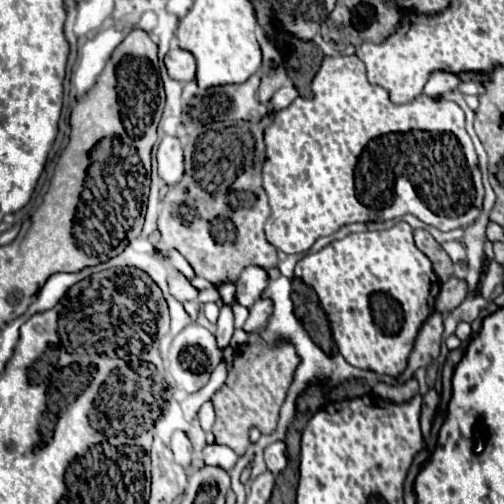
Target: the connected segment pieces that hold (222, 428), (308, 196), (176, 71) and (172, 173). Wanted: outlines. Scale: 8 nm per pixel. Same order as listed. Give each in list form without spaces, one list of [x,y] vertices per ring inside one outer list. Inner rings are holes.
[[[249,334],[249,342],[237,350],[223,388],[211,398],[215,406],[215,442],[233,448],[241,456],[247,450],[251,426],[257,426],[265,434],[273,432],[297,362],[299,358],[293,346],[279,342],[277,348],[269,348],[259,336]]]
[[[325,56],[317,76],[313,78],[311,90],[313,90],[315,98],[295,98],[291,102],[291,106],[287,106],[285,110],[279,110],[273,116],[271,126],[265,128],[265,146],[267,146],[267,150],[265,150],[265,164],[263,164],[263,188],[265,188],[265,192],[269,196],[269,204],[273,208],[273,214],[265,224],[265,234],[267,234],[267,240],[277,250],[281,250],[285,254],[307,252],[317,238],[329,236],[335,230],[339,230],[341,226],[351,224],[351,222],[385,222],[385,220],[393,220],[393,218],[399,218],[399,216],[405,216],[405,214],[413,214],[419,220],[423,220],[425,224],[431,224],[437,230],[449,232],[449,230],[455,230],[455,228],[463,230],[463,228],[471,226],[477,220],[477,216],[481,214],[481,206],[477,204],[477,200],[483,200],[481,170],[479,170],[479,164],[477,164],[477,154],[473,150],[471,138],[467,136],[467,130],[465,130],[465,114],[455,102],[439,98],[437,104],[435,104],[429,96],[419,94],[409,104],[401,104],[401,106],[393,104],[389,100],[389,94],[381,86],[369,84],[369,80],[365,76],[365,66],[357,56],[333,56],[333,58]]]
[[[171,48],[165,56],[165,66],[167,66],[167,72],[173,80],[177,82],[191,82],[195,80],[195,58],[191,52],[187,50],[181,50],[181,48]]]
[[[165,136],[157,148],[159,176],[167,184],[177,184],[183,176],[183,146],[177,136]]]

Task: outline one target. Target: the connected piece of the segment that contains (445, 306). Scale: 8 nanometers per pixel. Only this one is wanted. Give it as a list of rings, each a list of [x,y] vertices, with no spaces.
[[[451,276],[443,286],[441,286],[441,292],[437,296],[437,302],[435,302],[435,310],[437,312],[443,312],[443,310],[451,310],[455,306],[459,306],[463,302],[467,294],[467,286],[463,280],[457,280],[455,276]]]

